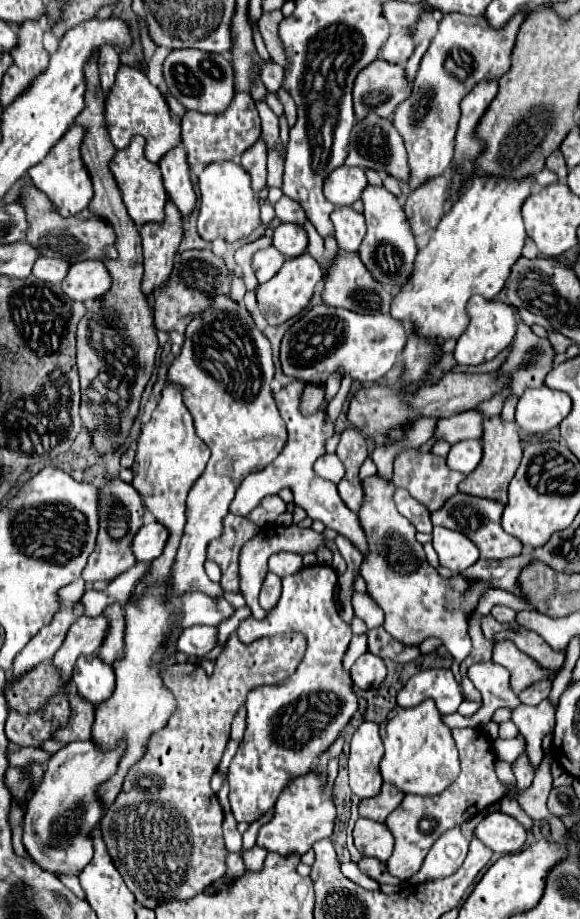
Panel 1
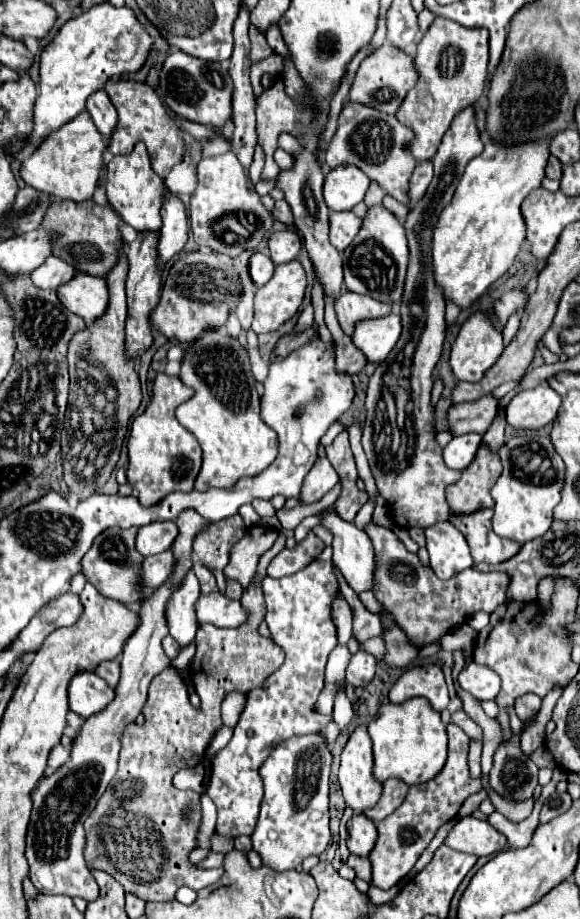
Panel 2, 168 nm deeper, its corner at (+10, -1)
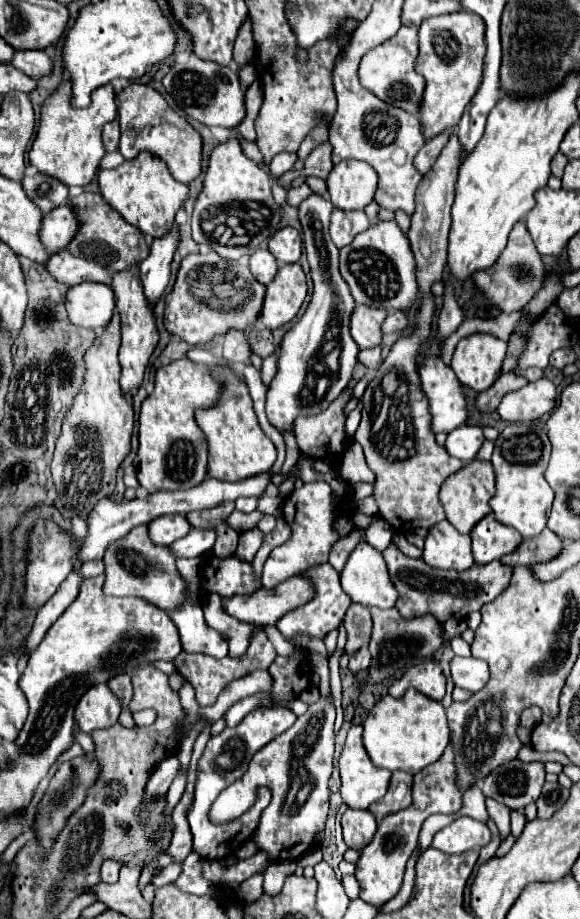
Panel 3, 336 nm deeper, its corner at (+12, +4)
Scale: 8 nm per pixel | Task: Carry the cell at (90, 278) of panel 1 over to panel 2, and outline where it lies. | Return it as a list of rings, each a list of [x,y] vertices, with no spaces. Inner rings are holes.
[[[78,273],[72,281],[60,285],[58,297],[70,313],[82,317],[86,323],[92,323],[102,317],[108,307],[106,279]]]

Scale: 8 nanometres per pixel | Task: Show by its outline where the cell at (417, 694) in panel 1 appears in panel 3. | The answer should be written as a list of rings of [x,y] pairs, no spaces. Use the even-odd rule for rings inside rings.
[[[434,660],[420,662],[408,668],[408,672],[390,686],[388,694],[400,698],[408,688],[416,688],[418,692],[440,702],[446,694],[446,678],[442,674],[442,668]]]

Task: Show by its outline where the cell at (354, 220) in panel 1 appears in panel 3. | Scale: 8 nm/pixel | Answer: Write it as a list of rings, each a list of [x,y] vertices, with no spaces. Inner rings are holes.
[[[336,208],[332,212],[332,222],[330,222],[332,242],[338,248],[344,248],[354,240],[356,234],[364,232],[368,226],[370,226],[370,220],[364,212],[342,212]]]

